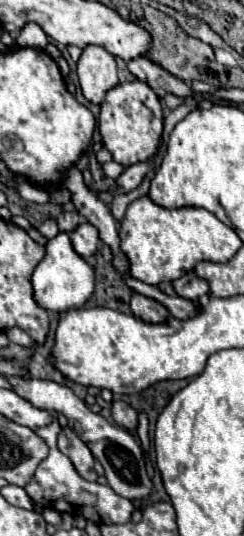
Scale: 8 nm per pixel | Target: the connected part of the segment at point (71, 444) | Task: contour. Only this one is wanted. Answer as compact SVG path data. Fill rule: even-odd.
M69 426L61 430L59 450L73 462L73 466L75 466L75 470L79 472L81 478L91 480L91 482L97 480L97 472L95 472L95 468L93 468L95 458L93 458L93 454L91 454L91 450L87 448L87 444L85 444Z

